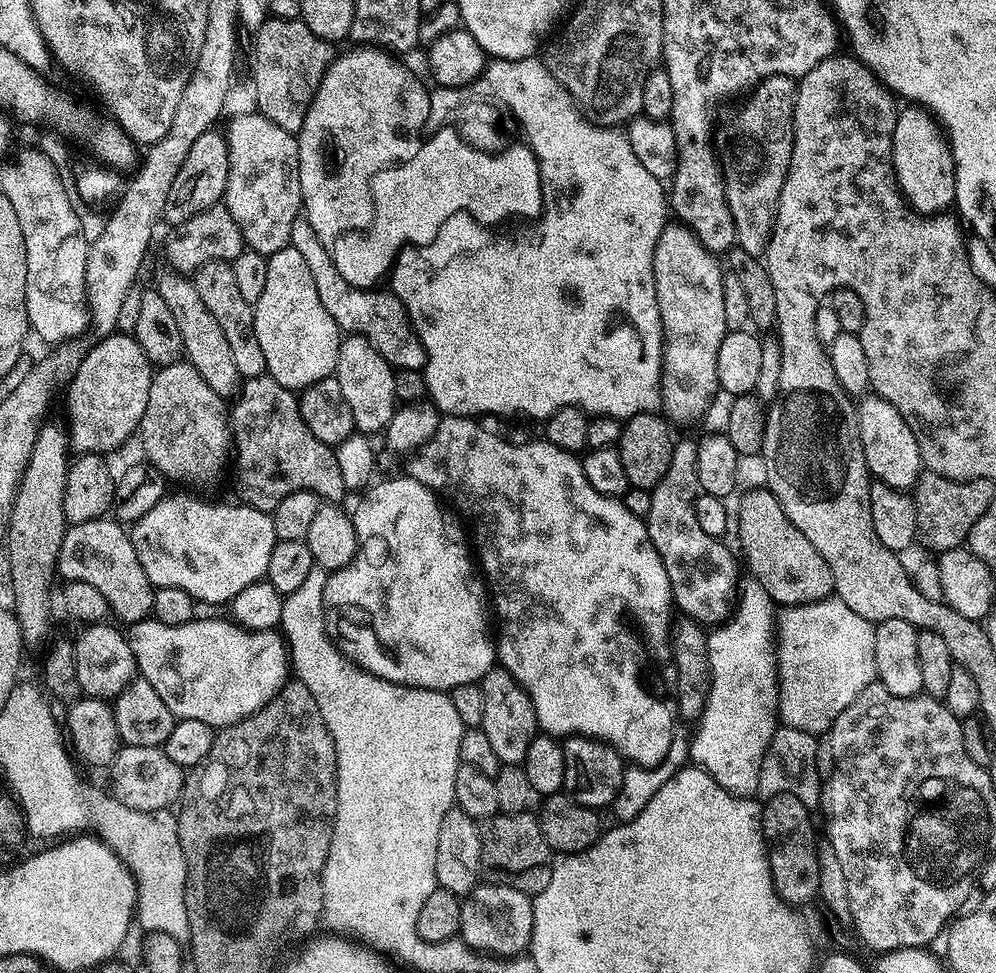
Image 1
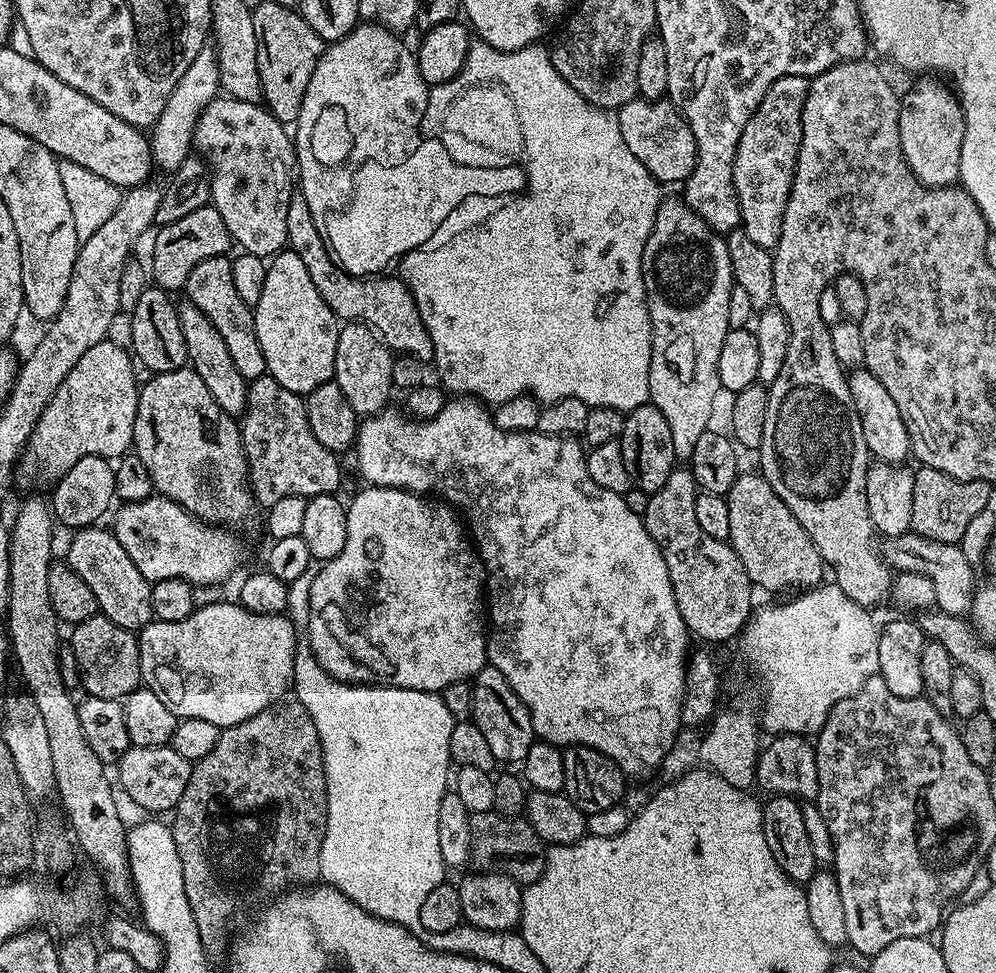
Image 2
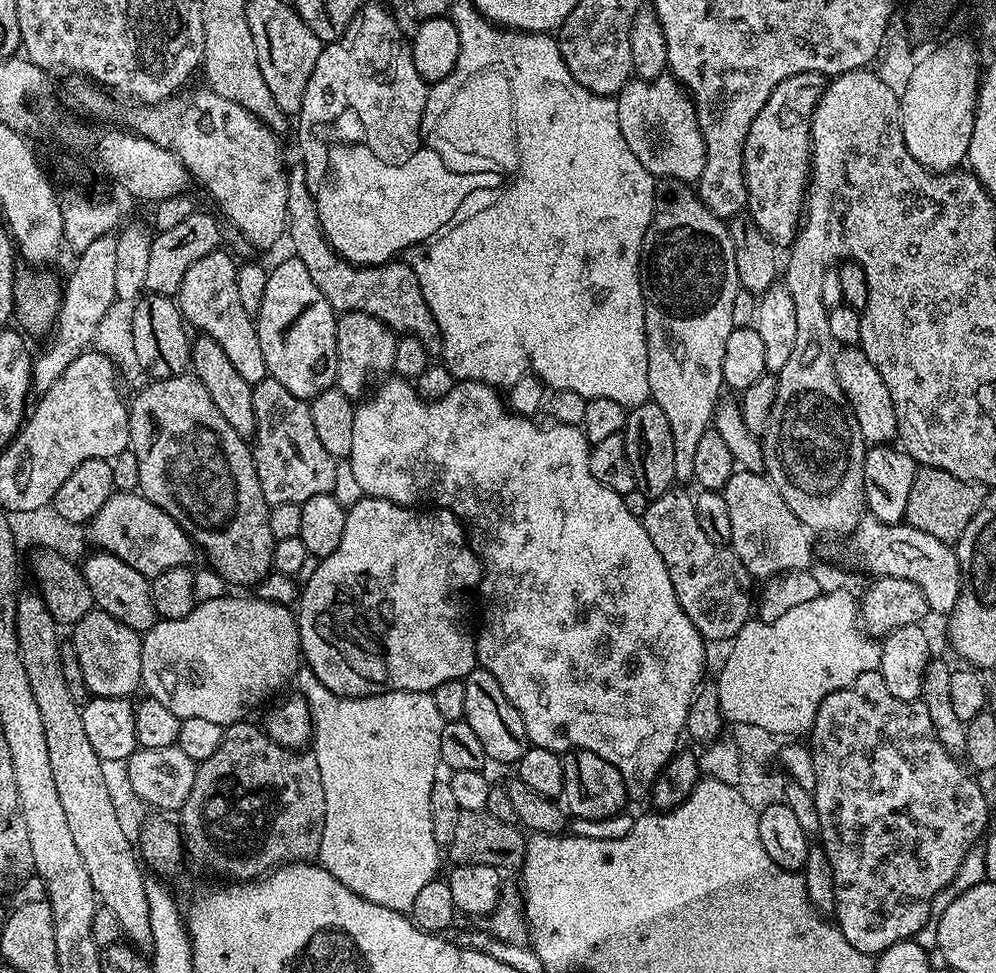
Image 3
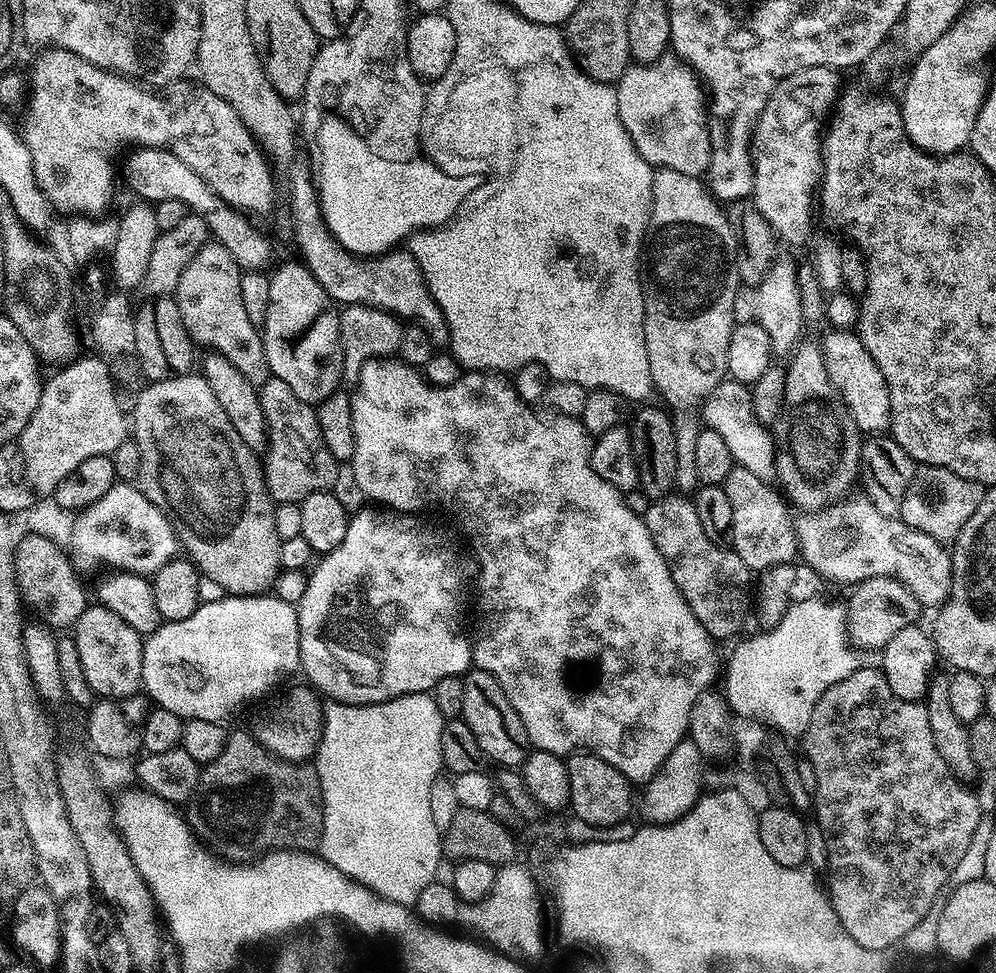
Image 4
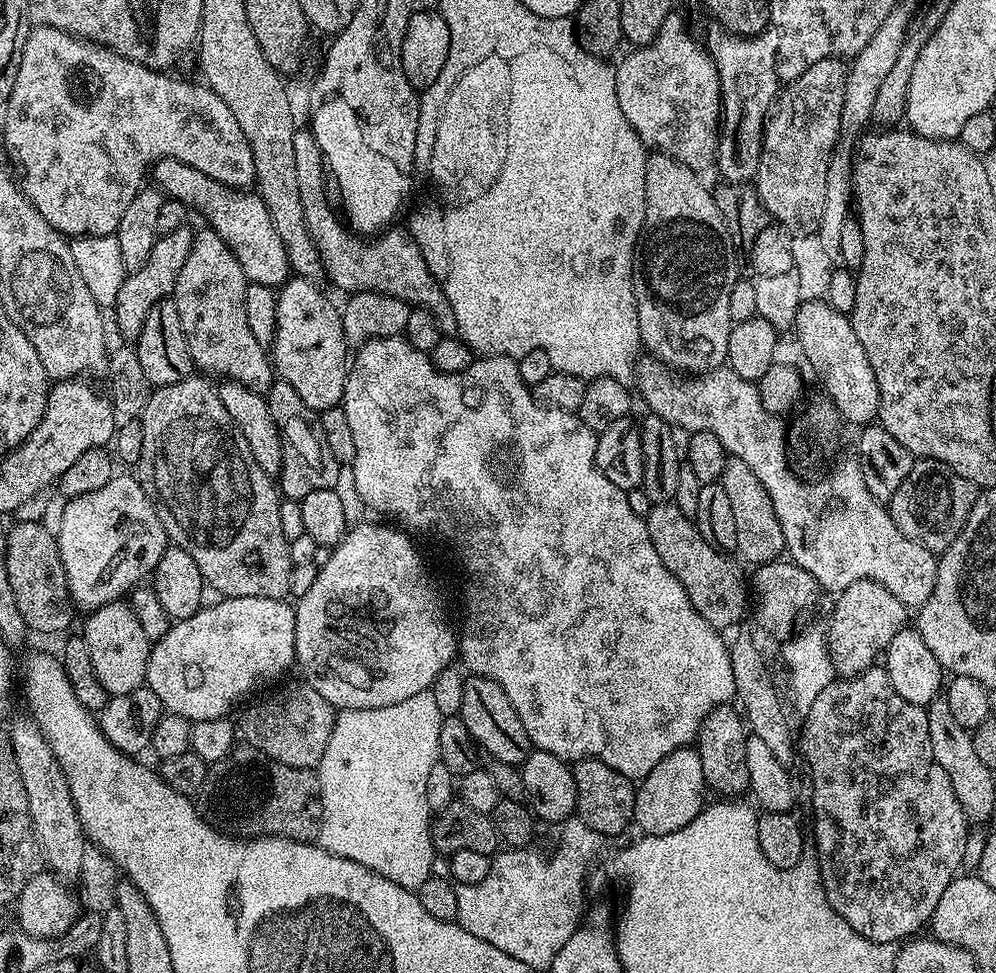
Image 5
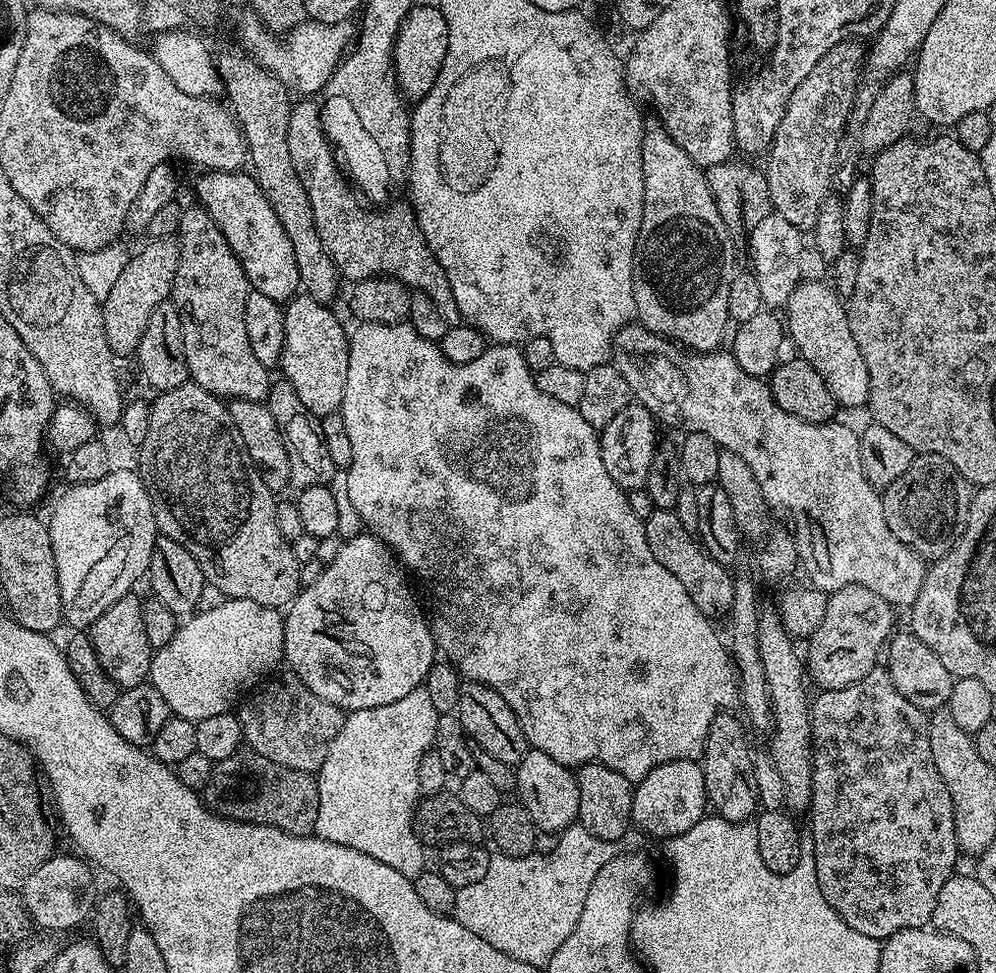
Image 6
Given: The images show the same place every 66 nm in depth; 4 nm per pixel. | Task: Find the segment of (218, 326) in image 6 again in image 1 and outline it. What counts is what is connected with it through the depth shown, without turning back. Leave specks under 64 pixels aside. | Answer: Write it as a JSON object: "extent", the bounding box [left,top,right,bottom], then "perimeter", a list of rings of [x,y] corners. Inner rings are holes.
{"extent":[194,260,268,380],"perimeter":[[[226,260],[206,262],[194,273],[194,283],[202,302],[206,302],[206,310],[210,310],[210,314],[214,314],[218,326],[222,326],[222,331],[226,334],[241,378],[249,380],[255,376],[265,375],[268,367],[266,358],[262,355],[262,346],[258,343],[258,334],[254,334],[253,305],[248,304],[246,298],[242,298],[242,294],[238,291],[231,263]]]}

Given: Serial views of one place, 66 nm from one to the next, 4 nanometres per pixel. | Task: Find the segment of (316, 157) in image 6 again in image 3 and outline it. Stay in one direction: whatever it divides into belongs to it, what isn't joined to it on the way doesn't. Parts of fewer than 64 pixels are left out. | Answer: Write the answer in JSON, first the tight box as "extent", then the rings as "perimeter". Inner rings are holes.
{"extent":[286,163,441,354],"perimeter":[[[303,163],[287,169],[288,193],[286,194],[286,210],[288,211],[287,243],[292,243],[295,259],[310,270],[310,278],[314,278],[314,286],[322,290],[322,294],[330,302],[330,306],[341,312],[365,312],[381,320],[387,328],[397,334],[416,336],[426,346],[429,354],[441,351],[440,331],[434,314],[430,314],[430,306],[426,306],[426,298],[422,298],[422,288],[418,286],[418,278],[414,270],[406,262],[393,258],[386,264],[361,266],[351,264],[342,259],[332,249],[332,243],[324,237],[324,231],[318,218],[316,203],[308,188],[308,172]]]}

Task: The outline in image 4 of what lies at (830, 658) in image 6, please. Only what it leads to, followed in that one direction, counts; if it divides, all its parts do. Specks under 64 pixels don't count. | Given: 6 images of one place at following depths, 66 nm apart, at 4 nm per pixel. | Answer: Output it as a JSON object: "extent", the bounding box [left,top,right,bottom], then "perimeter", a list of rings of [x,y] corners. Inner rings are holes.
{"extent":[846,576,922,650],"perimeter":[[[875,576],[861,580],[851,589],[852,597],[846,600],[846,631],[848,639],[857,649],[876,648],[883,650],[886,642],[906,626],[917,623],[921,618],[922,605],[910,594],[902,582],[893,576]]]}

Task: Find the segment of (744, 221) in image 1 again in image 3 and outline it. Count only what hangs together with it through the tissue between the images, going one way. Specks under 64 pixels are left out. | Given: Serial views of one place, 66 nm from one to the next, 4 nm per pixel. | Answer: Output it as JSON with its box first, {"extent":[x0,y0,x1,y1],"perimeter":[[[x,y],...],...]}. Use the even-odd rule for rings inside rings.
{"extent":[744,72,826,246],"perimeter":[[[803,72],[794,74],[780,83],[766,98],[766,106],[758,110],[758,118],[750,122],[750,130],[744,143],[744,177],[748,183],[748,203],[746,212],[751,223],[760,233],[769,236],[777,246],[791,245],[801,225],[802,209],[805,207],[805,192],[808,191],[808,178],[812,170],[812,115],[816,103],[824,93],[826,80],[821,73]]]}

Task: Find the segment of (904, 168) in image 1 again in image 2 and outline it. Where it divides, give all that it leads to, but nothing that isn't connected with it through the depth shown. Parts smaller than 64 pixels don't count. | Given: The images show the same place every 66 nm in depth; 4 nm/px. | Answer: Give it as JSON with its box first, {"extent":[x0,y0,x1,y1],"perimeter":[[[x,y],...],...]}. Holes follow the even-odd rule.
{"extent":[898,78,964,188],"perimeter":[[[920,78],[913,92],[903,93],[900,101],[898,134],[902,154],[916,181],[925,188],[947,188],[960,178],[964,115],[959,99],[951,89],[943,88],[936,78]]]}

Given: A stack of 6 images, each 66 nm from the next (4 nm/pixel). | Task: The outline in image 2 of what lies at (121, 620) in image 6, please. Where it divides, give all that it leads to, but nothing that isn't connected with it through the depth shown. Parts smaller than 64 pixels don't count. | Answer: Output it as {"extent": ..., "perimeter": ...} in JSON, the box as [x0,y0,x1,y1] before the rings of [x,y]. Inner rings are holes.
{"extent":[70,614,142,701],"perimeter":[[[103,614],[86,618],[81,624],[75,625],[71,632],[72,640],[70,640],[70,647],[74,650],[74,662],[78,662],[80,688],[83,691],[86,690],[85,693],[88,696],[123,701],[125,696],[129,696],[132,691],[141,687],[142,649],[137,633],[126,630],[114,622],[110,622],[110,618],[106,618]]]}

